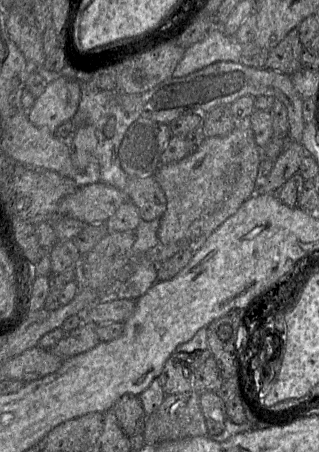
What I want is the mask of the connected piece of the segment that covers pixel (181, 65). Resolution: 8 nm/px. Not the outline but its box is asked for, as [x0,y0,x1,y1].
[172,26,243,77]

